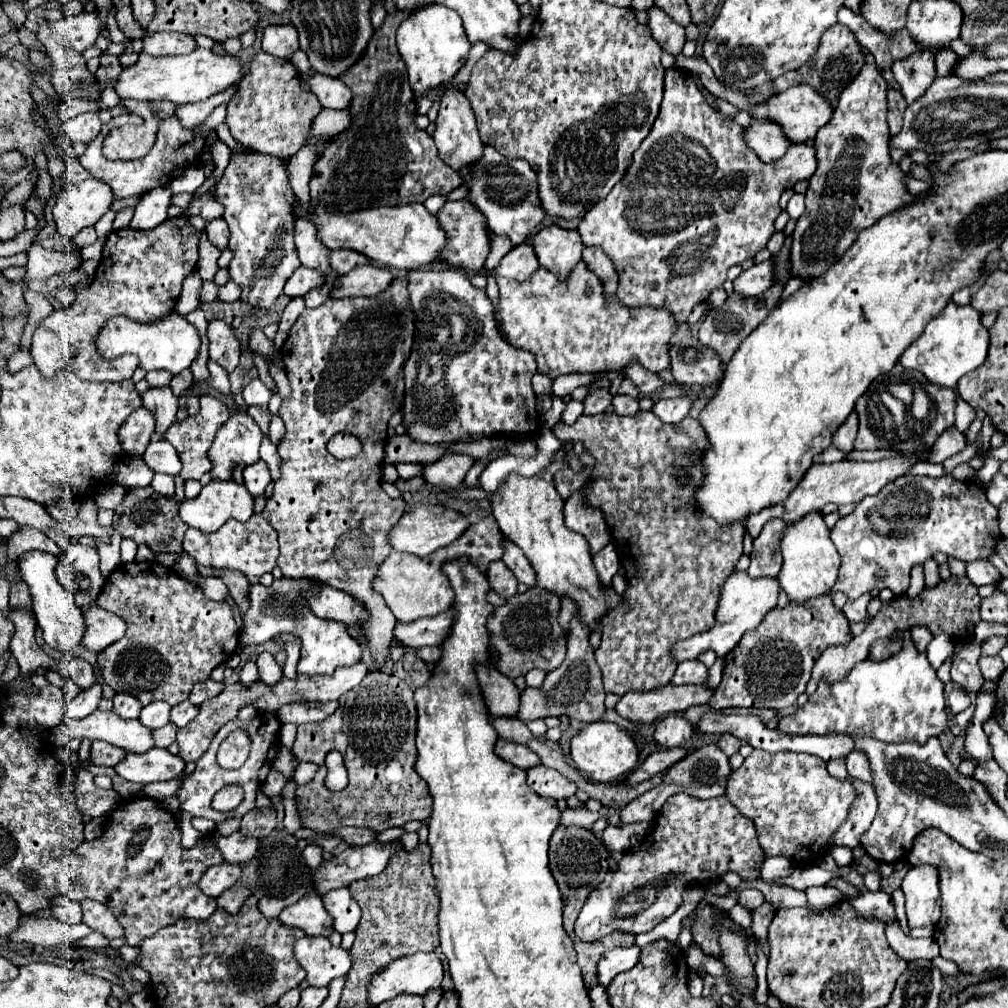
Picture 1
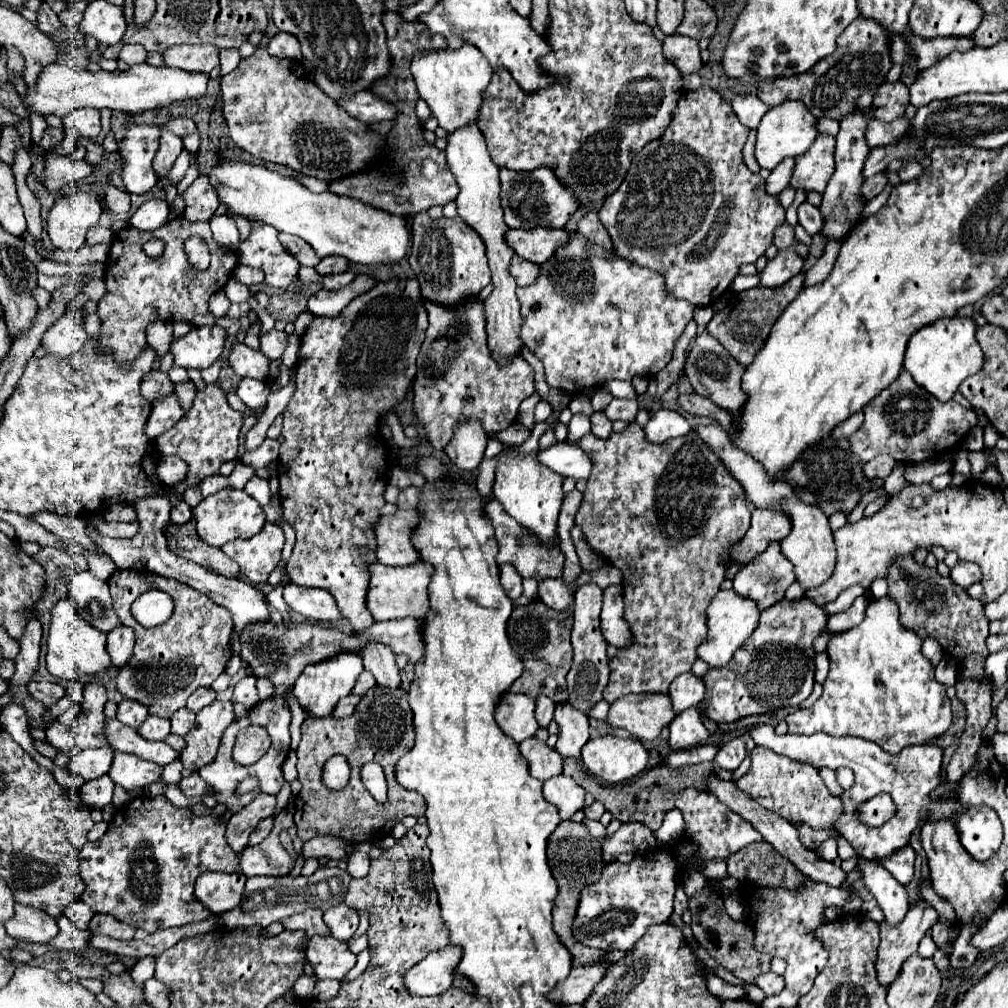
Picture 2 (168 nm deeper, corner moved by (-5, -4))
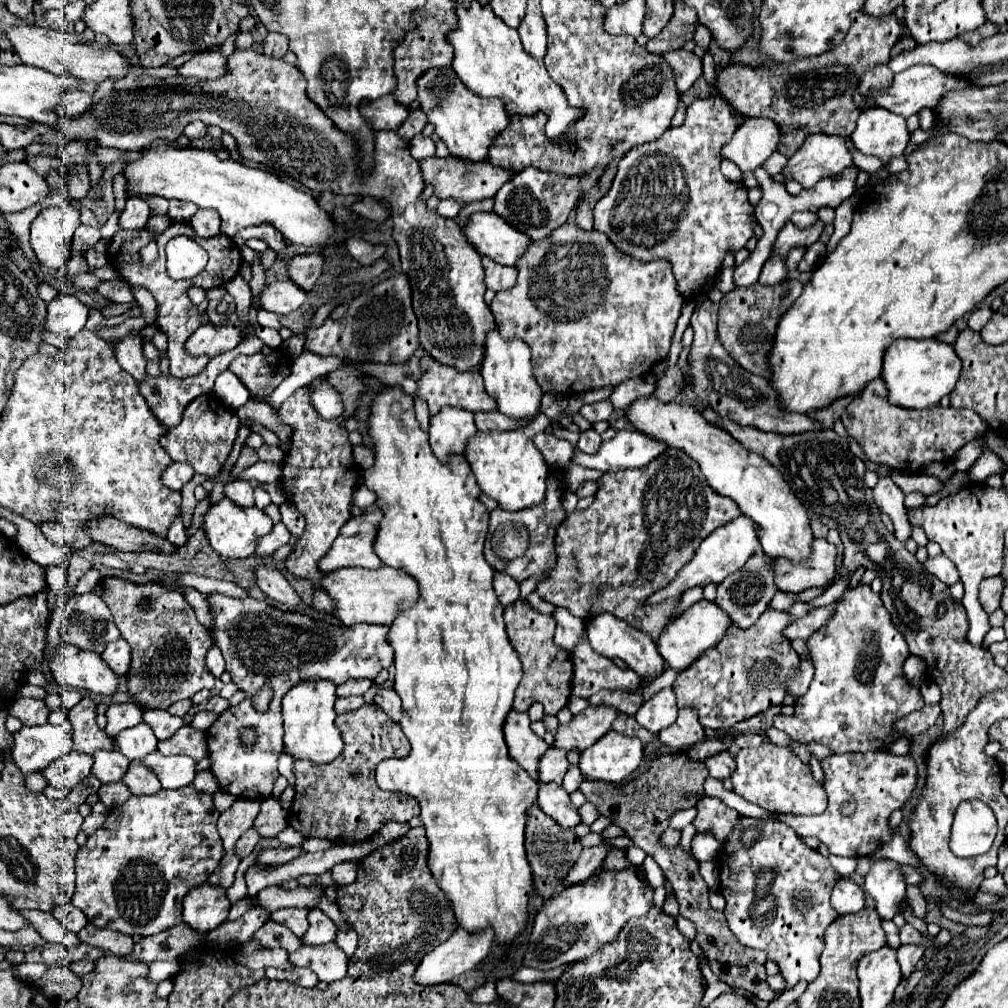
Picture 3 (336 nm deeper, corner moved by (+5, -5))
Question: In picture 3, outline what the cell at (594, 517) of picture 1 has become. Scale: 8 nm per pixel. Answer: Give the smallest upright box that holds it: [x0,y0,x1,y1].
[572,636,640,698]

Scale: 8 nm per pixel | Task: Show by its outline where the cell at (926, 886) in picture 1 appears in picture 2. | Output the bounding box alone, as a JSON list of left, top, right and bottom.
[876,879,938,985]

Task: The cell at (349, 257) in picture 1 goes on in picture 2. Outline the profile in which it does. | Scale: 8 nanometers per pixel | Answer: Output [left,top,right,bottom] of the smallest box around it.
[316,257,350,275]

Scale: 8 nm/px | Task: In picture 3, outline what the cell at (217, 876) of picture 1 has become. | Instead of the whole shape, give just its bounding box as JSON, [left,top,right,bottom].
[182,884,232,932]

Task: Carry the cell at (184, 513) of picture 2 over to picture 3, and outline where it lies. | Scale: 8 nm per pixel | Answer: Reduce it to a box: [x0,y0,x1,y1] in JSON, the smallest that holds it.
[168,518,188,548]

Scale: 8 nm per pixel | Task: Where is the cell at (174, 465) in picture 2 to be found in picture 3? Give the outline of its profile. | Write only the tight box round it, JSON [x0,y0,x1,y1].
[162,462,194,490]

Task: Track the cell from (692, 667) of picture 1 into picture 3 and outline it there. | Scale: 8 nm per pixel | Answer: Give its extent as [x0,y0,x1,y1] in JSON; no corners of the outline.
[634,688,678,734]

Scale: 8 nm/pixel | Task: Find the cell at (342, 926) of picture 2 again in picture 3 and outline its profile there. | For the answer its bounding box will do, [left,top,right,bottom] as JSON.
[300,910,336,946]

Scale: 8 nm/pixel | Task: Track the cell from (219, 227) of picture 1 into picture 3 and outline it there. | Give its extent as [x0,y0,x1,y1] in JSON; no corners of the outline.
[188,210,220,238]

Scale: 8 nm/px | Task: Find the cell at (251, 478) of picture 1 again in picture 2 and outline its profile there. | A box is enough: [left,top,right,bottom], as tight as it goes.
[244,475,272,507]

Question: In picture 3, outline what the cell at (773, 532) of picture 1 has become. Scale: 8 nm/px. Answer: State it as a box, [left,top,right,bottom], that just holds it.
[716,554,776,628]

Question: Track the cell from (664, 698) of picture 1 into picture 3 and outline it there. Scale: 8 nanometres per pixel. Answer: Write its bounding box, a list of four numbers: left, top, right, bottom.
[554,706,616,752]

